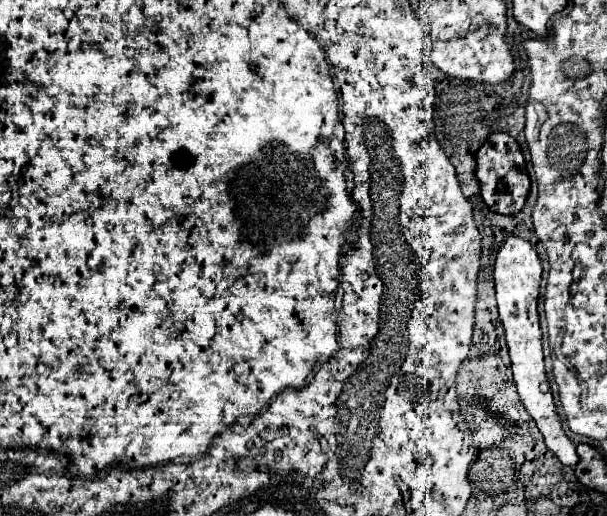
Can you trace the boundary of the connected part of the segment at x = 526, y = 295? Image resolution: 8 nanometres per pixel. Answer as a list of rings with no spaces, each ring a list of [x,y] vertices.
[[[509,237],[501,245],[497,253],[495,263],[495,291],[497,291],[497,307],[499,307],[499,319],[505,327],[505,339],[509,347],[511,357],[511,369],[513,377],[519,389],[519,397],[527,413],[535,419],[539,431],[545,437],[545,445],[559,457],[563,465],[575,467],[579,463],[577,445],[565,435],[561,419],[553,405],[551,391],[543,391],[547,385],[545,365],[543,365],[543,351],[541,351],[541,327],[539,327],[539,313],[537,313],[537,297],[539,297],[539,283],[541,283],[541,261],[537,257],[537,251],[531,243]]]

